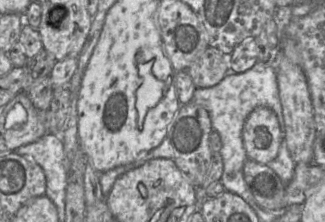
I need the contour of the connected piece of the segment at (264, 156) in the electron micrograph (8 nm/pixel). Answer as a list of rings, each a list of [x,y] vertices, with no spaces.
[[[267,107],[255,108],[246,118],[242,138],[247,158],[267,165],[276,158],[283,141],[276,114]]]

